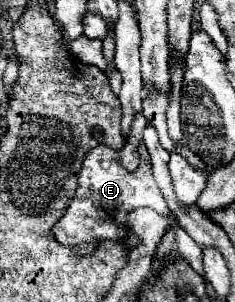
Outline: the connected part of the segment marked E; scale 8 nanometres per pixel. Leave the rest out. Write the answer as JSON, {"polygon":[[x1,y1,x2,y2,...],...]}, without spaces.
{"polygon":[[140,142,138,144,138,156,140,156,140,166,136,172,128,172,120,166,120,154,108,146,98,144,92,148,82,164,82,172,78,176,78,188,76,194,66,208,64,216,54,224,52,232,56,240,68,248,74,248,78,256,88,256,92,254,98,244,103,240,112,240,124,243,129,232,127,227,128,214,140,206,150,206,154,208,160,216,168,216,168,204,160,194,160,188,152,176,150,168,150,156,146,146]]}

